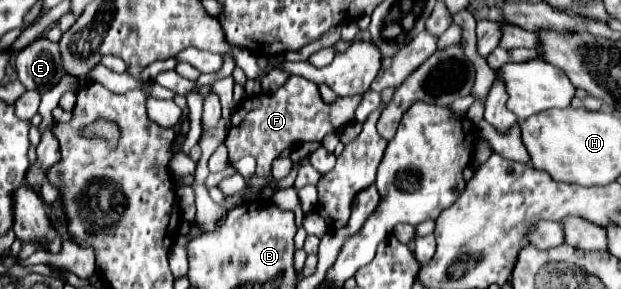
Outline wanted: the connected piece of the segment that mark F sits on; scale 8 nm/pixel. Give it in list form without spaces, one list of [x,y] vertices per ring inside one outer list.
[[[289,76],[289,80],[275,94],[243,100],[235,108],[227,134],[229,160],[237,162],[243,156],[253,156],[257,160],[257,176],[269,176],[273,158],[277,158],[291,144],[321,142],[329,132],[337,132],[353,122],[359,100],[361,96],[347,96],[337,98],[335,104],[325,104],[315,82],[305,80],[303,76]]]

